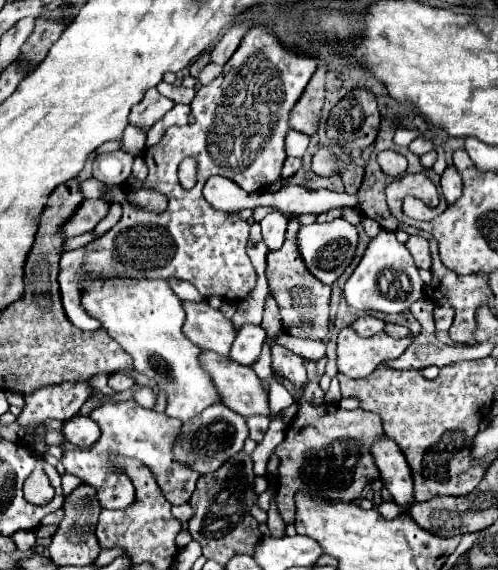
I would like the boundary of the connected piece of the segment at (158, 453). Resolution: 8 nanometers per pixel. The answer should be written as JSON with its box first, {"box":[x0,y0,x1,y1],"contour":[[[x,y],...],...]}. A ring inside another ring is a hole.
{"box":[61,400,199,510],"contour":[[[135,400],[103,402],[89,414],[89,418],[95,420],[101,428],[99,440],[89,448],[75,448],[75,450],[63,452],[61,464],[65,466],[65,470],[69,474],[81,478],[83,484],[97,488],[99,504],[103,508],[119,510],[135,500],[135,488],[133,488],[131,480],[127,480],[127,476],[121,470],[117,470],[111,462],[113,454],[129,456],[129,458],[143,462],[151,470],[159,488],[163,490],[165,498],[171,504],[185,504],[191,498],[191,492],[195,490],[195,482],[197,482],[199,474],[191,472],[191,468],[183,468],[183,464],[179,464],[171,452],[175,436],[179,434],[179,428],[181,428],[179,420],[169,418],[167,414],[159,414],[155,410],[147,410],[147,408],[139,406]]]}

